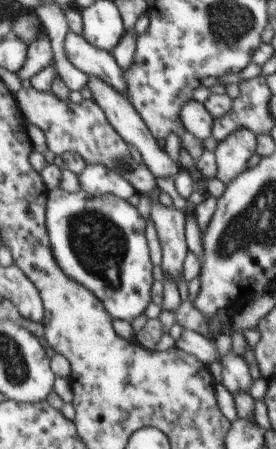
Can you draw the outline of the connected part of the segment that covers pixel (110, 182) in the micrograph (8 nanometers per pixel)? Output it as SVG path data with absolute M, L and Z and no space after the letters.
M86 165L78 175L81 190L93 197L111 194L124 200L135 194L135 188L120 176L116 170L108 170L102 165Z

